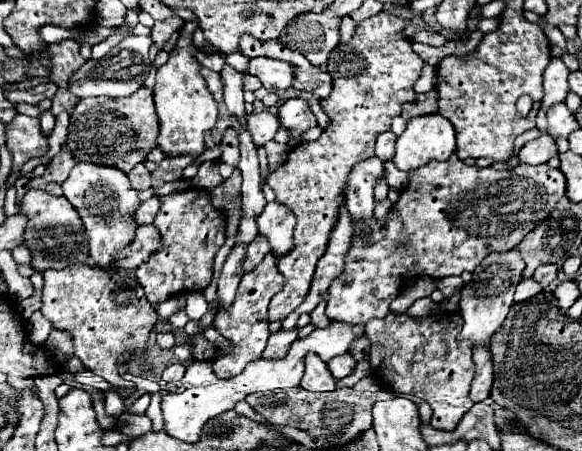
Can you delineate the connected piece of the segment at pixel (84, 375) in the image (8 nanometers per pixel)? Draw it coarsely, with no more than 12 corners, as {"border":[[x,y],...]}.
{"border":[[78,372],[74,380],[86,388],[110,390],[108,382],[94,372]]}

